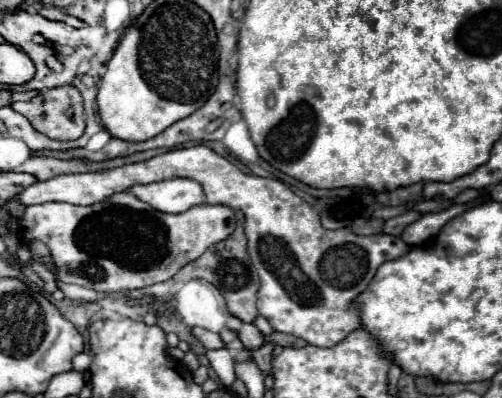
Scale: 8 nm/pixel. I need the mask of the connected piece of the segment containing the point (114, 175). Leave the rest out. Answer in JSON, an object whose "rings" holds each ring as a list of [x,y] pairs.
{"rings":[[[206,145],[168,151],[144,163],[132,163],[110,171],[56,175],[48,181],[30,185],[16,199],[24,205],[48,201],[92,205],[118,191],[126,191],[136,183],[152,183],[172,177],[192,177],[204,187],[210,205],[228,205],[230,209],[244,213],[248,255],[260,277],[258,313],[266,317],[276,331],[300,337],[308,345],[334,347],[348,333],[360,329],[360,313],[352,307],[352,299],[366,289],[382,263],[392,261],[410,249],[410,245],[400,237],[392,235],[360,237],[348,227],[336,231],[324,229],[318,211],[314,211],[312,205],[300,199],[282,181],[246,175]]]}

